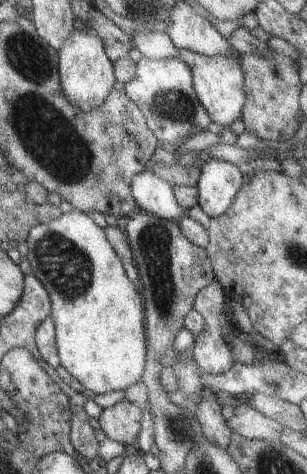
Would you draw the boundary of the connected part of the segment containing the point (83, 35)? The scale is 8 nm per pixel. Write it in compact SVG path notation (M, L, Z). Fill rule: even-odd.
M89 27L85 30L75 30L69 34L63 50L60 50L61 82L63 90L73 106L79 110L93 110L101 106L108 94L116 86L115 64L108 57L104 42Z

